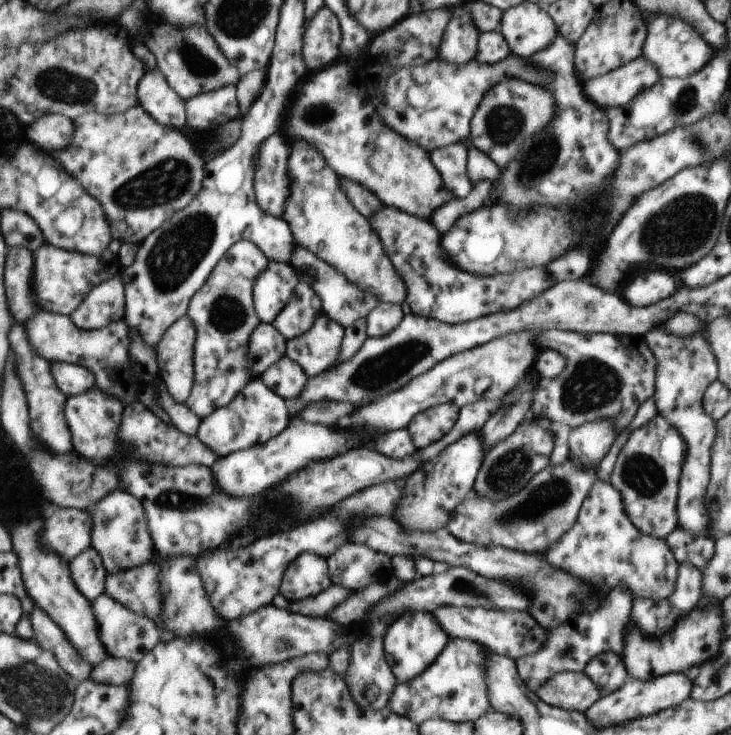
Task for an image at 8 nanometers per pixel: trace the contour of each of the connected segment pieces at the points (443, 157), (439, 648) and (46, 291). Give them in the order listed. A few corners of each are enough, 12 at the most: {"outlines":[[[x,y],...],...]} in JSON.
{"outlines":[[[438,148],[432,164],[456,196],[470,192],[467,149]],[[428,612],[396,618],[386,662],[398,684],[418,678],[450,640]],[[64,250],[33,254],[34,298],[71,315],[101,282],[123,271],[118,255]]]}

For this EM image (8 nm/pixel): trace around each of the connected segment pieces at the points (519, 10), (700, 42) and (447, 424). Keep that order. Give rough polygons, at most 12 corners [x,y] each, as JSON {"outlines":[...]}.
{"outlines":[[[528,1],[502,11],[498,31],[528,58],[558,34],[552,16]],[[678,16],[646,18],[642,56],[660,79],[700,72],[715,49]],[[440,404],[408,424],[414,446],[424,448],[454,428],[460,410]]]}

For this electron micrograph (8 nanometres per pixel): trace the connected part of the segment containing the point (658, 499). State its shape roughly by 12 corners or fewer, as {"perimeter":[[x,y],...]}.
{"perimeter":[[660,414],[610,474],[640,533],[679,526],[684,437]]}

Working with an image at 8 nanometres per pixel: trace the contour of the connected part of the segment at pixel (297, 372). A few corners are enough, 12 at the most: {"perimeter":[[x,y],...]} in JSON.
{"perimeter":[[284,355],[261,380],[292,410],[308,377]]}

